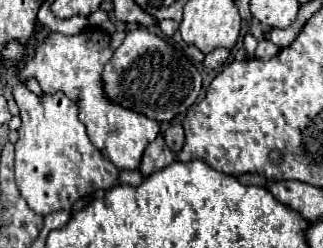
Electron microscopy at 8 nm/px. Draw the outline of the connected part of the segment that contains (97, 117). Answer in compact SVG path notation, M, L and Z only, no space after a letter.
M99 27L85 29L79 35L67 37L61 33L51 33L41 45L35 47L33 55L19 67L21 81L35 77L45 93L63 91L69 99L77 99L81 107L81 121L87 125L91 143L117 167L117 169L137 169L145 147L159 135L159 123L139 115L135 111L113 105L103 95L101 71L103 65L111 59L113 51L109 49L109 35Z

